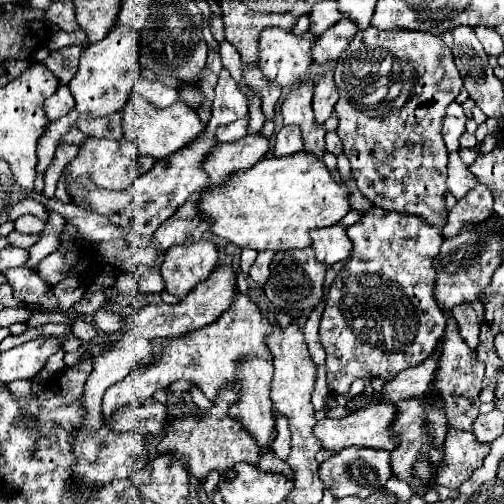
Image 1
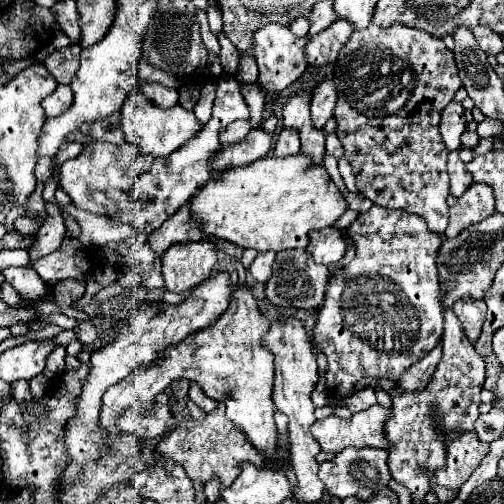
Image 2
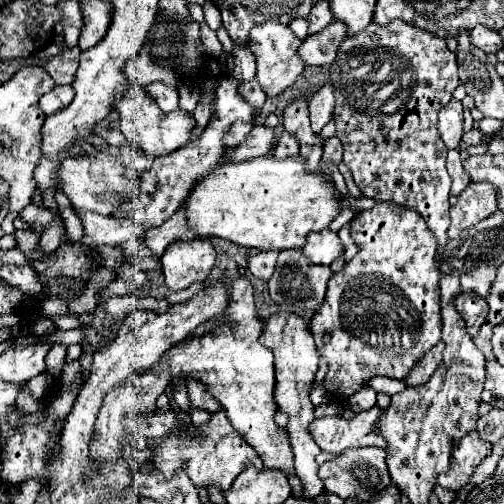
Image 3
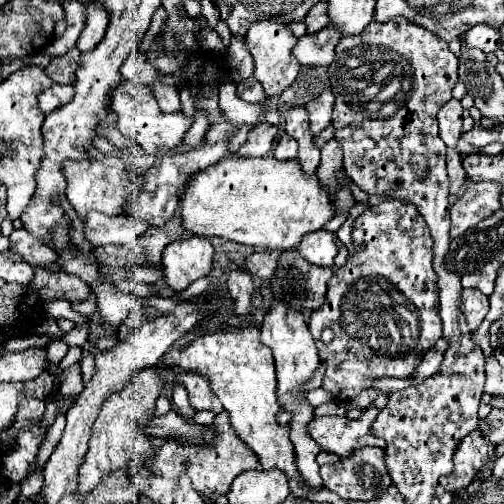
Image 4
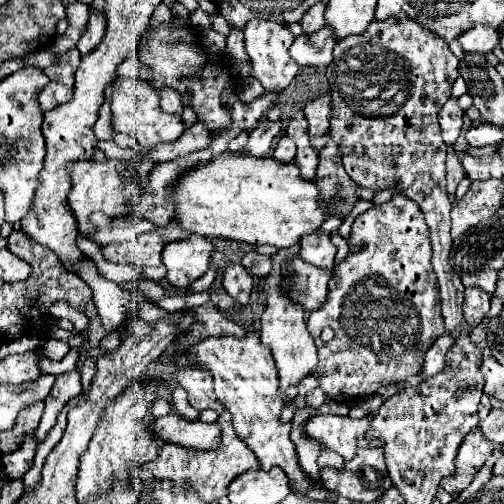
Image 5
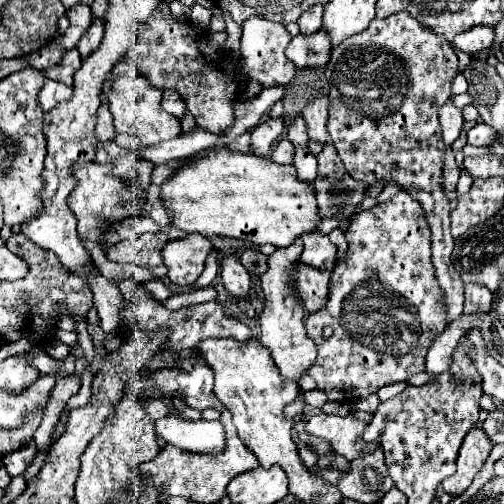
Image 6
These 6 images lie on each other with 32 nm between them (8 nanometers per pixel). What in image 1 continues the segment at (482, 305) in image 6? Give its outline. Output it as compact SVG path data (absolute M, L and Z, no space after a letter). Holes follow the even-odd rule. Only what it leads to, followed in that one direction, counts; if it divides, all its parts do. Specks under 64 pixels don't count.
M466 302L452 308L452 316L460 326L460 336L472 350L478 350L478 334L482 322L482 304L480 302Z

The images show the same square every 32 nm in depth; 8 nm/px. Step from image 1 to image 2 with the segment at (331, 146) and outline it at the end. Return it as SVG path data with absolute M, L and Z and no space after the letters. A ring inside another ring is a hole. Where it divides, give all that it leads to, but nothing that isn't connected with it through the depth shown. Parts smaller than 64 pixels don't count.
M328 134L326 136L326 154L332 154L334 158L342 158L342 152L344 152L344 148L342 148L338 136L336 134Z

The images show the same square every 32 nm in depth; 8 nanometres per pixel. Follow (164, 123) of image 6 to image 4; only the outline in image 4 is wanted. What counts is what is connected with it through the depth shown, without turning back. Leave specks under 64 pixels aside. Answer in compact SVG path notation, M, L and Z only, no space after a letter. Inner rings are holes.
M122 80L122 84L112 94L112 110L118 114L118 130L128 136L134 144L138 144L146 154L168 152L182 144L184 134L192 126L192 120L186 118L182 112L164 114L150 92L148 86L134 84L130 80Z

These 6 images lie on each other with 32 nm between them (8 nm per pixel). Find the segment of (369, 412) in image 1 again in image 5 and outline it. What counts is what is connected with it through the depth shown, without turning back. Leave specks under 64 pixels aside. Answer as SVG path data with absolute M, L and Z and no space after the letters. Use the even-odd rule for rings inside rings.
M312 416L304 426L310 438L320 438L324 448L334 450L344 460L350 460L358 446L364 444L370 418L348 418L348 416Z

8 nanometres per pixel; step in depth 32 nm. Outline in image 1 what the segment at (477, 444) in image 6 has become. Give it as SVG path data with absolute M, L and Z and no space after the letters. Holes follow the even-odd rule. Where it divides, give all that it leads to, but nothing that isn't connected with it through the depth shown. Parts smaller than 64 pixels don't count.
M448 430L440 476L436 476L436 484L446 488L460 488L460 484L466 482L472 472L482 466L488 454L490 444L480 444L472 436L472 432Z

